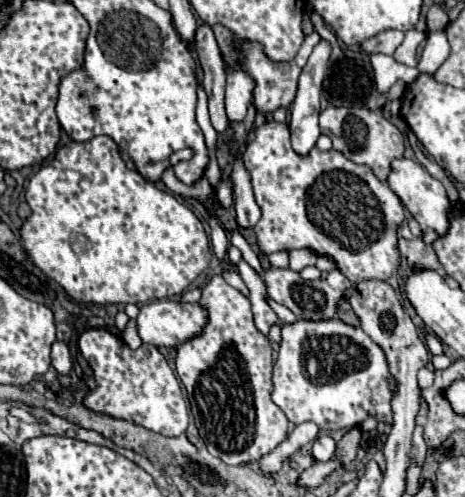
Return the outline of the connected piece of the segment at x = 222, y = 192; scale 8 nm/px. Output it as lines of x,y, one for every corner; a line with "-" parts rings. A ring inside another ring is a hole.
220,177
216,185
216,197
222,203
222,207
230,207
234,201
234,189
230,189
230,177

